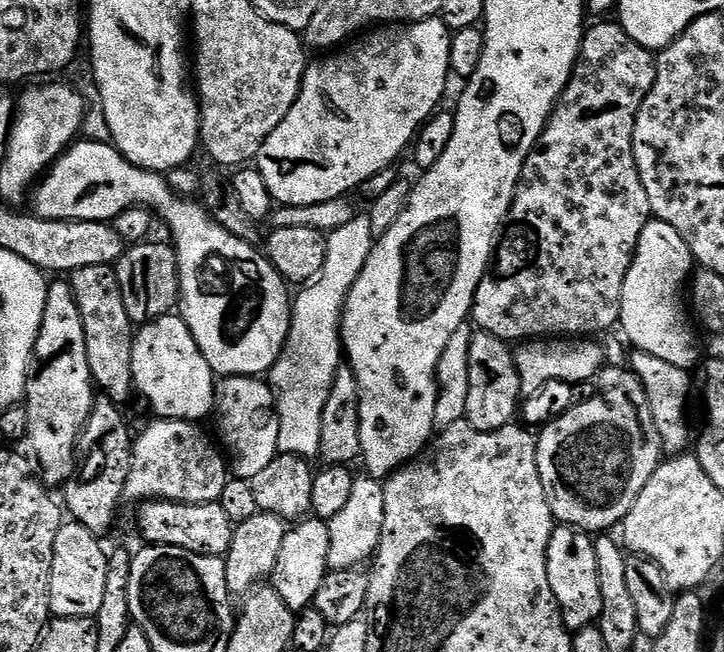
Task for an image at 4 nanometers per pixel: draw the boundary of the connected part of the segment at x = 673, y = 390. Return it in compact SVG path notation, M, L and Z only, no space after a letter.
M639 350L631 354L633 356L630 371L638 378L646 394L646 402L650 402L650 414L654 414L654 426L658 430L661 453L668 458L687 453L694 436L694 428L692 432L691 426L688 425L688 403L692 400L693 373L687 368L679 368L665 362L663 358L654 358L654 354Z

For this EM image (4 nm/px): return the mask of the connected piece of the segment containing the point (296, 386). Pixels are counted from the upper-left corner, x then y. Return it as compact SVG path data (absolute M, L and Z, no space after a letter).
M357 214L346 226L338 226L338 230L327 233L328 238L328 263L322 266L319 276L311 281L307 286L299 289L300 293L295 293L292 302L292 321L288 337L284 343L284 348L280 351L280 357L274 362L272 371L267 373L266 383L272 390L272 396L276 399L276 417L278 418L278 453L286 456L302 456L305 458L317 457L320 453L320 442L322 438L322 410L326 410L326 398L330 398L330 386L334 386L334 374L342 367L342 341L340 339L340 320L344 316L344 303L354 286L358 282L358 274L362 274L362 266L366 266L366 258L370 258L374 237L370 230L370 218L366 214Z

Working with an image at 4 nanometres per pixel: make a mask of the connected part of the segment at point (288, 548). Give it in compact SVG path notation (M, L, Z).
M304 518L293 523L282 538L282 550L278 550L276 565L270 577L270 587L290 606L294 613L301 613L312 607L314 594L322 586L322 578L330 571L328 555L330 554L330 530L327 523L315 518Z

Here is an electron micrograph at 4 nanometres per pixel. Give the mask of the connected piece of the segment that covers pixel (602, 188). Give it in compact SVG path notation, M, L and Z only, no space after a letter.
M596 22L593 28L589 27L584 33L582 42L580 43L580 52L576 55L576 65L572 71L572 77L568 79L568 85L564 88L559 100L556 102L556 108L552 111L552 117L549 118L548 124L544 127L544 132L540 136L540 141L536 143L532 153L526 158L526 162L522 166L522 174L520 180L516 184L516 193L512 199L512 205L508 211L508 219L504 221L500 235L496 242L496 247L492 250L492 263L489 264L487 272L485 272L482 282L478 286L478 290L474 294L474 302L472 303L472 311L470 320L473 325L481 332L489 332L490 335L498 337L505 342L531 342L537 338L592 338L597 334L595 332L604 332L607 328L616 328L620 323L620 307L622 306L622 286L626 282L626 274L630 270L630 266L634 262L634 254L638 250L638 238L642 238L642 230L646 230L649 220L653 219L652 207L650 206L650 198L646 198L646 186L642 186L642 178L636 169L636 159L634 158L634 122L638 118L638 110L642 106L642 102L646 98L646 94L650 94L650 86L654 86L656 81L656 56L653 49L646 46L638 46L638 42L634 42L634 38L630 38L630 34L626 34L626 30L622 30L622 26L618 22L612 24L604 24L608 22Z

